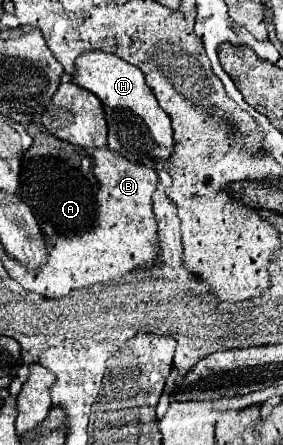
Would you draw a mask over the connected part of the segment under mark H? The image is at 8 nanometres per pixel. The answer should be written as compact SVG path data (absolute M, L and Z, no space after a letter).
M90 51L76 59L74 83L100 97L108 121L108 149L122 153L128 161L148 163L148 159L170 159L174 153L174 131L170 115L158 105L154 91L146 85L138 67L120 61L104 51Z

